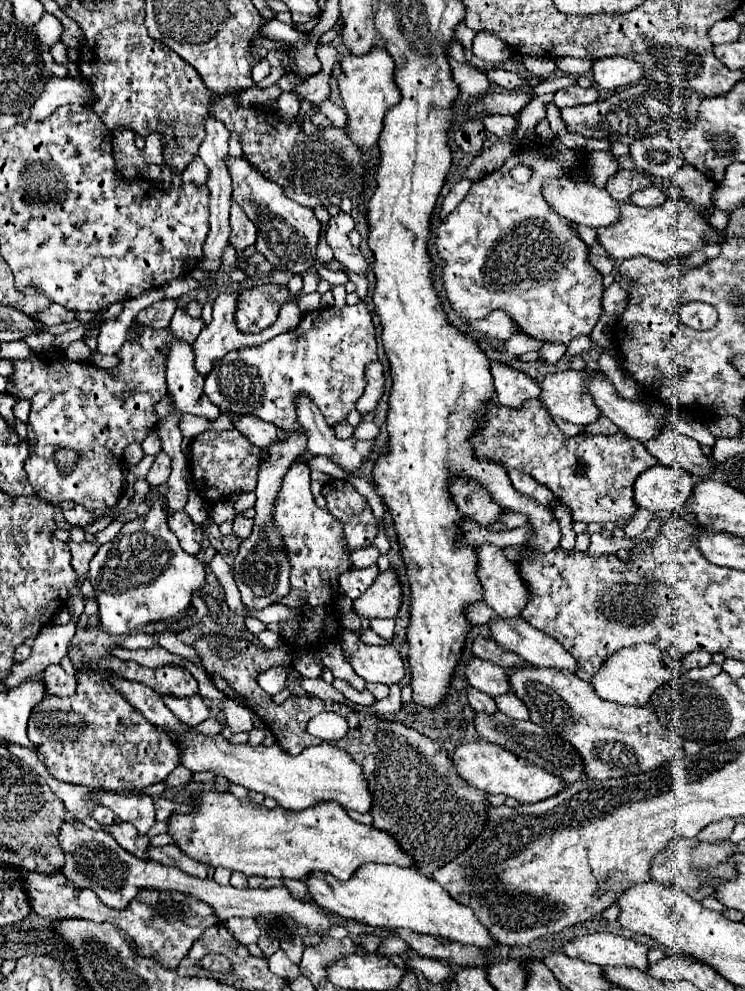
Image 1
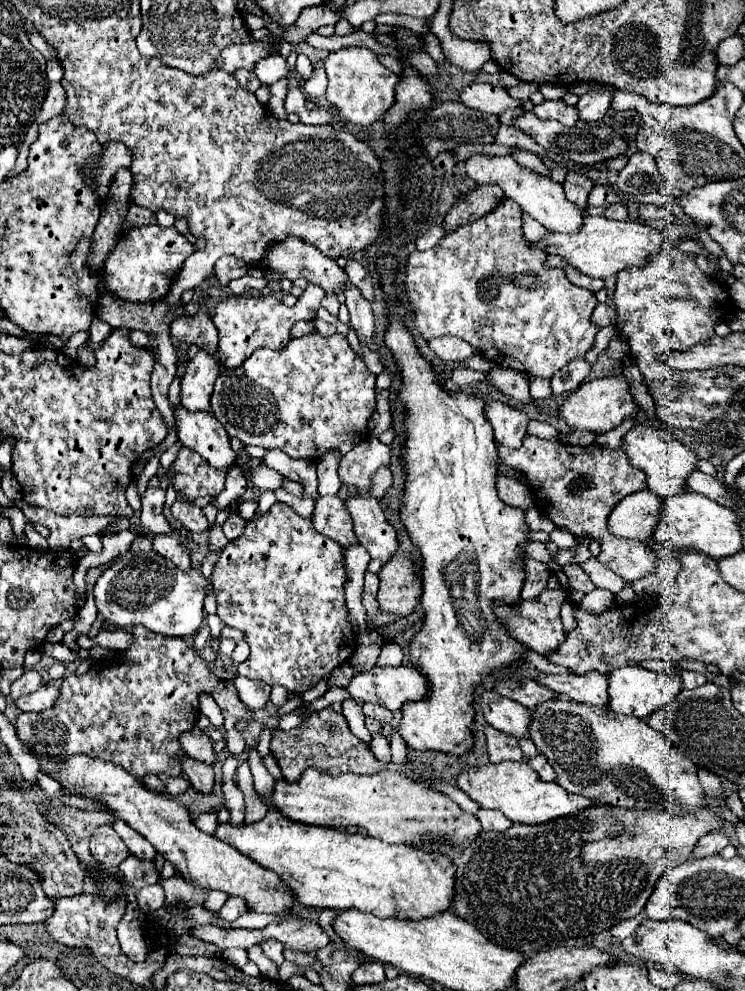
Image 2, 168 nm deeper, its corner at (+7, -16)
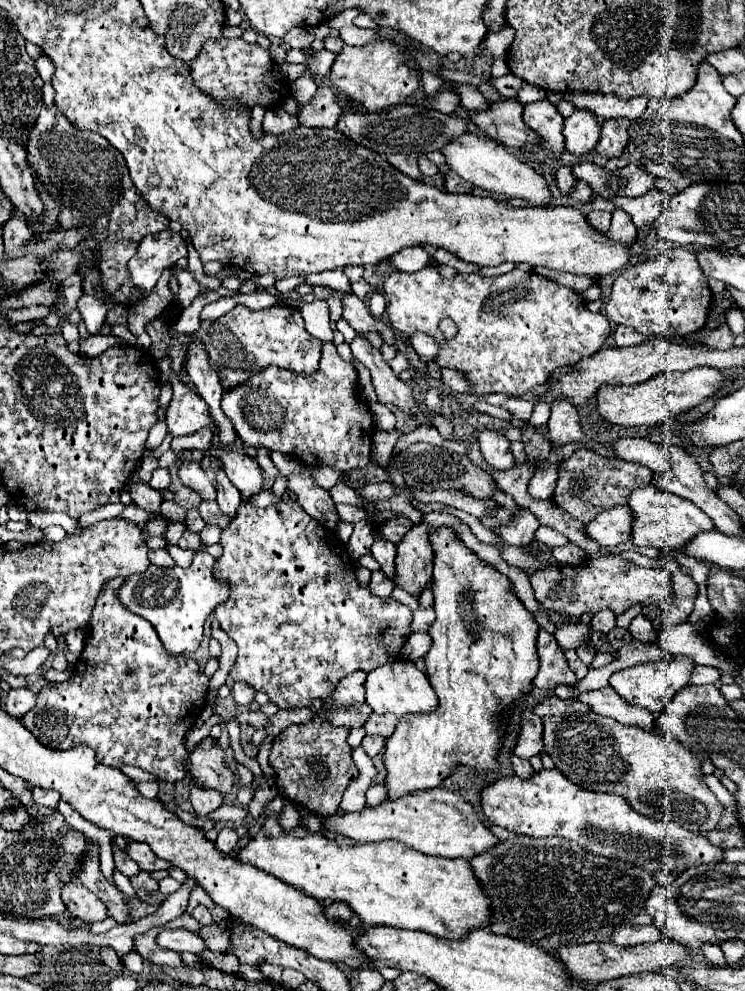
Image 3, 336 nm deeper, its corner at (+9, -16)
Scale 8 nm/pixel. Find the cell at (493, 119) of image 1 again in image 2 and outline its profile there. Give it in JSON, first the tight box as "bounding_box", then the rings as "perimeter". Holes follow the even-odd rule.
{"bounding_box":[512,150,550,176],"perimeter":[[[516,150],[516,154],[512,154],[512,156],[516,156],[516,162],[520,164],[520,166],[524,166],[524,168],[530,168],[530,170],[534,170],[534,172],[538,172],[540,176],[548,176],[550,174],[550,170],[544,166],[544,162],[536,156],[536,154],[532,154],[532,152],[526,152],[526,150]]]}

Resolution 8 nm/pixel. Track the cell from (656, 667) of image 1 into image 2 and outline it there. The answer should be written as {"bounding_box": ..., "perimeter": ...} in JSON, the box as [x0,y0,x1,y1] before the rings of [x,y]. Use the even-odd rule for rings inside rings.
{"bounding_box":[608,666,682,720],"perimeter":[[[622,666],[616,668],[614,672],[610,672],[610,686],[608,686],[608,694],[610,694],[610,710],[616,714],[630,714],[634,718],[646,720],[654,710],[664,708],[666,704],[670,704],[682,690],[682,678],[680,672],[650,672],[638,666]]]}

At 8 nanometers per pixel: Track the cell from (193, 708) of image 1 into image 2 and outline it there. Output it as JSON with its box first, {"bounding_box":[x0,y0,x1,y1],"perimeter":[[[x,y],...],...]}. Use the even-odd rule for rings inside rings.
{"bounding_box":[180,726,216,766],"perimeter":[[[194,726],[192,732],[186,732],[184,736],[180,736],[180,744],[184,752],[194,760],[200,760],[208,766],[216,762],[216,754],[212,750],[212,738],[206,736],[206,732],[198,730],[198,726]]]}

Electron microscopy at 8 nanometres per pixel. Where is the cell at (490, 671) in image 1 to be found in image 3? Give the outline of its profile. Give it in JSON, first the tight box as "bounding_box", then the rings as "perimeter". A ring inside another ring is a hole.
{"bounding_box":[514,710,542,758],"perimeter":[[[526,710],[520,716],[520,734],[514,746],[514,754],[520,758],[530,758],[538,752],[542,752],[542,720]]]}

